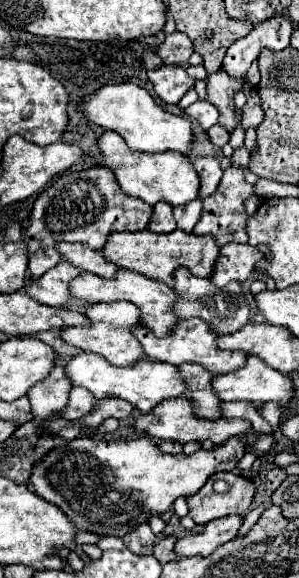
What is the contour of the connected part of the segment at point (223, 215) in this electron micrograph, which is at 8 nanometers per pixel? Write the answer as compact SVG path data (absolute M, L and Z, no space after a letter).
M227 167L223 171L223 179L217 187L217 191L203 201L203 213L199 223L195 225L193 233L197 235L205 235L211 233L219 245L227 245L227 243L247 243L249 235L247 235L247 219L249 215L245 213L245 201L253 195L253 185L249 185L245 181L245 169L243 167Z

